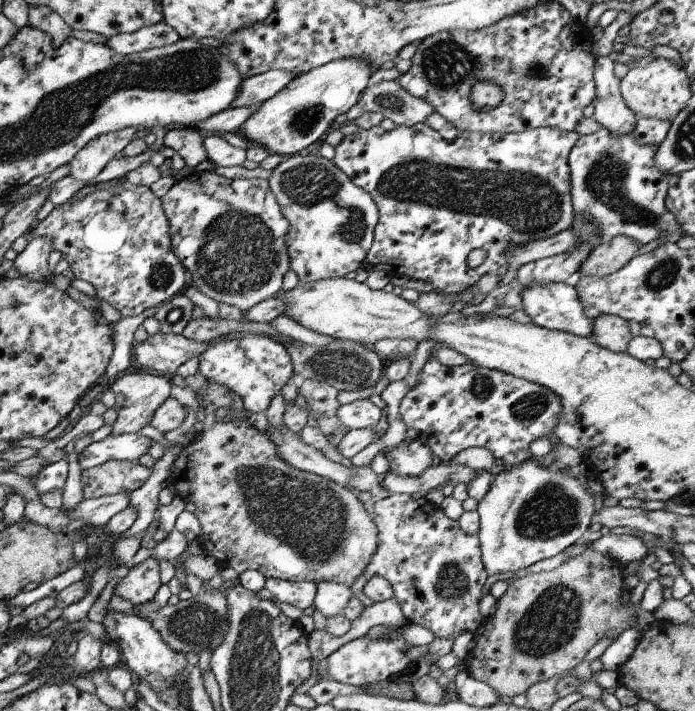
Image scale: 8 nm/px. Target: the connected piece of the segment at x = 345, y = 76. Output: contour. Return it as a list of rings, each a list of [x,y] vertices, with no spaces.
[[[348,58],[297,74],[278,93],[264,100],[234,132],[248,143],[265,147],[269,153],[283,158],[291,156],[319,140],[333,119],[356,103],[373,72],[362,59]]]

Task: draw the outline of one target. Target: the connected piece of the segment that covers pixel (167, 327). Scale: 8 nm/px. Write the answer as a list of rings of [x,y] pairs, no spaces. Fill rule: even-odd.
[[[182,293],[160,302],[150,313],[159,323],[159,333],[181,335],[187,321],[191,318],[194,304]]]

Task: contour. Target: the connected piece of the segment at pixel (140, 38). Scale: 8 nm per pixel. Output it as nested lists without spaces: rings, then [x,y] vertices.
[[[165,21],[149,26],[142,26],[132,33],[117,33],[113,37],[106,38],[106,43],[117,54],[128,55],[152,48],[167,46],[177,42],[178,34]]]

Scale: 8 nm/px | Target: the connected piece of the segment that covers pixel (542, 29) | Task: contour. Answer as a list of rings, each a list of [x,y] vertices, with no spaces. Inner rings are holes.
[[[547,1],[536,4],[534,7],[523,9],[521,12],[512,14],[511,16],[501,17],[499,20],[492,22],[486,27],[475,29],[472,31],[468,30],[450,30],[450,31],[439,31],[434,35],[426,36],[424,39],[419,40],[418,45],[413,56],[410,58],[411,66],[402,74],[400,74],[395,82],[406,90],[409,94],[414,97],[427,101],[429,106],[455,126],[457,131],[469,131],[469,132],[480,132],[480,133],[518,133],[525,129],[534,129],[539,127],[549,127],[552,129],[559,129],[560,131],[571,132],[575,128],[575,124],[582,118],[581,110],[583,110],[588,104],[592,104],[594,101],[594,80],[592,77],[594,71],[594,64],[596,57],[591,51],[592,38],[589,31],[584,24],[580,24],[576,19],[569,15],[569,12],[557,1]],[[479,81],[493,81],[499,84],[503,89],[503,98],[493,110],[486,113],[480,113],[474,111],[470,107],[468,99],[469,89],[475,82]]]

